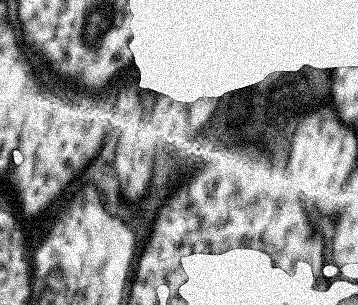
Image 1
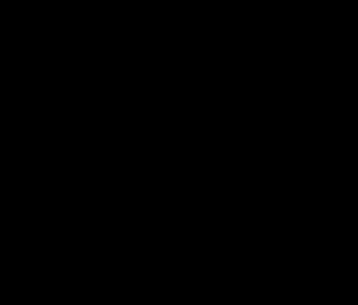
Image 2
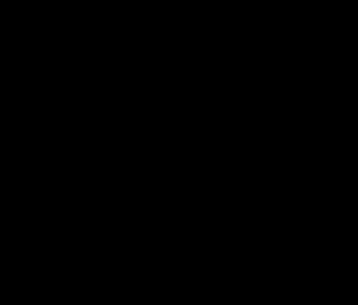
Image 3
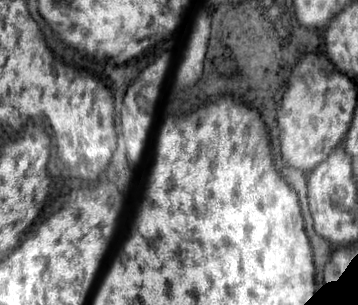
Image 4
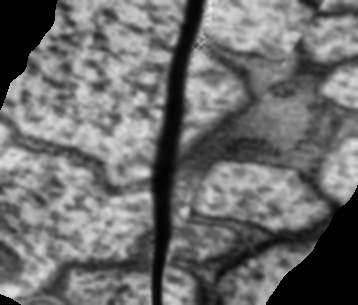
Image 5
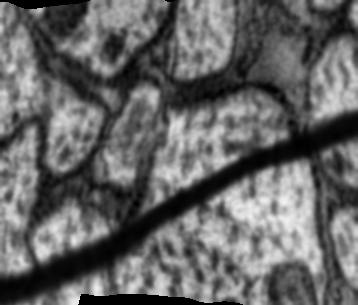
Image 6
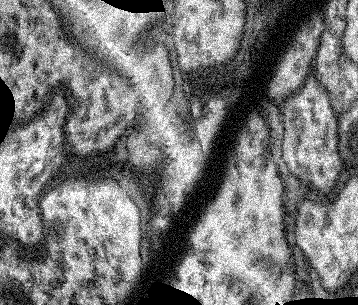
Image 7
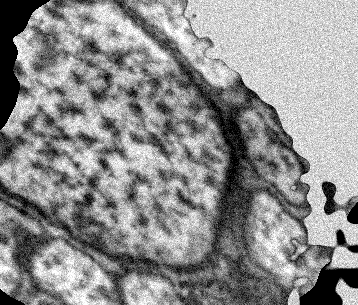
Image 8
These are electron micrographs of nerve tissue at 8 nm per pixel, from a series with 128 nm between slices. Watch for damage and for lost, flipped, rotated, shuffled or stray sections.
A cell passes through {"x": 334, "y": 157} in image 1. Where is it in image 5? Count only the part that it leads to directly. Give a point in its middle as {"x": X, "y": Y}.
{"x": 276, "y": 26}

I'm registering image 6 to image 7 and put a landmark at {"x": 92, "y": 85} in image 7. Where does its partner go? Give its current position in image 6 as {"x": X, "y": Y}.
{"x": 70, "y": 99}

